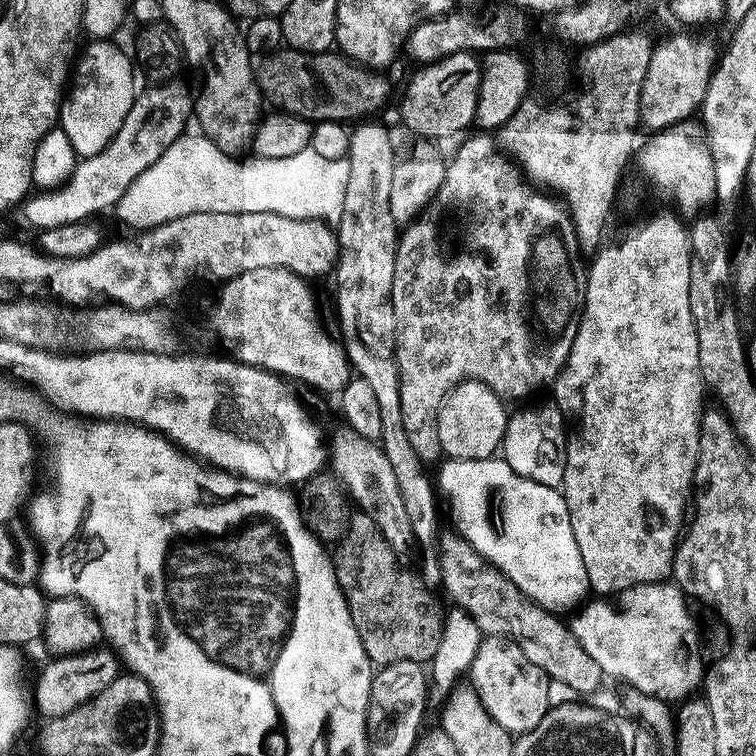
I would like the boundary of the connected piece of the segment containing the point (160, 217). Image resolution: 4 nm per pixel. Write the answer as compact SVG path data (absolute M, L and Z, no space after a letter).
M185 133L131 183L115 215L134 230L202 212L273 213L290 220L324 221L332 226L339 223L350 178L347 159L324 158L311 146L288 158L250 158L242 162L219 150L207 136Z

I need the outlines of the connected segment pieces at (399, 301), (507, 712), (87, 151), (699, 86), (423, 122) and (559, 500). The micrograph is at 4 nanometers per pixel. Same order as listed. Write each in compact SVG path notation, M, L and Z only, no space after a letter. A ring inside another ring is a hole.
M484 132L478 134L480 135L464 141L454 158L447 161L442 186L432 197L436 204L428 202L432 205L432 212L428 212L428 216L423 216L424 224L416 222L416 228L410 228L412 232L405 227L403 230L407 232L408 240L403 240L404 248L396 246L400 260L394 258L391 302L396 319L396 362L397 374L400 376L402 423L414 453L422 462L441 459L436 419L448 393L453 392L464 380L481 380L495 396L499 396L505 402L511 402L522 399L527 392L532 392L543 384L551 385L568 361L568 355L574 346L574 338L578 334L580 319L584 316L584 289L588 287L588 276L580 276L580 263L576 260L576 243L572 241L572 228L568 228L568 220L564 220L562 207L553 206L549 195L536 192L519 165L499 146L497 139L495 142L490 137L493 135ZM524 292L528 292L528 312L536 312L536 344L532 344L532 340L524 340L524 316L520 316L520 308L524 308ZM536 296L552 296L552 300L548 300L548 304L544 304L544 300L536 304Z
M485 635L470 669L471 687L475 688L490 718L509 734L534 730L550 707L547 692L550 678L530 658L523 648L506 636Z
M97 39L89 44L84 57L82 52L75 61L74 75L63 97L58 121L58 127L66 134L66 138L70 138L70 146L74 146L80 158L98 154L110 143L114 134L122 130L122 122L126 122L126 114L130 114L138 95L133 59L107 39Z
M680 34L662 43L658 42L652 49L650 64L646 72L646 80L642 86L642 100L639 102L641 125L652 132L665 131L671 123L680 120L680 104L684 112L690 116L701 107L707 92L707 86L718 60L718 50L713 42L702 36ZM649 100L652 100L652 104Z
M458 52L416 68L400 102L400 120L414 135L436 142L440 140L436 132L449 132L456 138L464 132L460 124L465 124L467 129L473 127L474 122L468 116L476 118L472 100L479 102L482 71L481 61L475 59L471 52Z
M502 458L468 460L468 468L460 468L460 472L464 472L464 480L460 480L460 488L452 488L452 495L446 500L452 506L455 531L464 528L460 536L468 532L467 536L476 540L471 551L477 553L480 548L484 548L488 557L492 556L487 563L490 565L496 560L491 567L500 564L500 572L508 568L508 572L512 572L508 581L518 586L520 592L536 601L541 608L559 612L562 608L573 609L579 605L580 596L587 594L584 596L587 597L590 592L588 575L582 554L578 554L578 542L574 542L574 530L570 526L570 514L563 495L550 486L522 478Z

